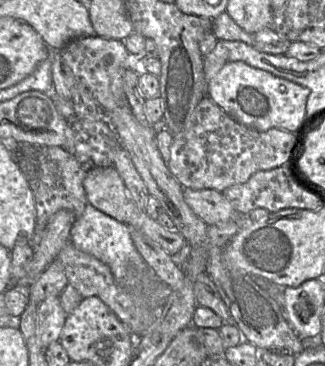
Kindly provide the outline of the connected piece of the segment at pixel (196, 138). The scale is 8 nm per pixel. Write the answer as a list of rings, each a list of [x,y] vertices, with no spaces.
[[[206,96],[196,106],[189,128],[173,136],[167,165],[184,189],[223,192],[230,186],[245,183],[258,171],[287,165],[297,142],[298,134],[291,131],[276,128],[258,131],[238,123]]]

